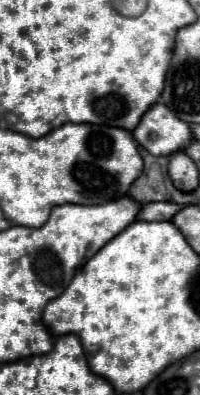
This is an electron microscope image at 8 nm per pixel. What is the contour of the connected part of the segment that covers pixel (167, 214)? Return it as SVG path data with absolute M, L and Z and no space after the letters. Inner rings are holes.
M149 202L143 204L139 212L139 220L171 220L183 206L175 202Z

